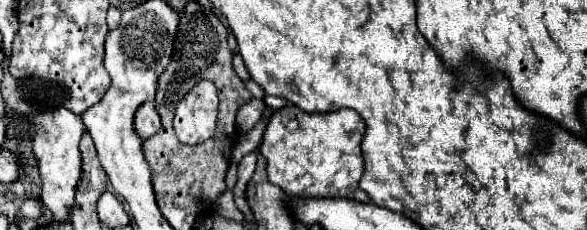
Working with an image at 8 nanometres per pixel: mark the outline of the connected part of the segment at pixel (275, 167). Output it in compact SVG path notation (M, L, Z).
M286 105L272 113L260 143L260 153L268 159L268 179L290 197L344 197L368 203L368 195L358 187L364 133L366 123L352 109L308 115L296 105Z

